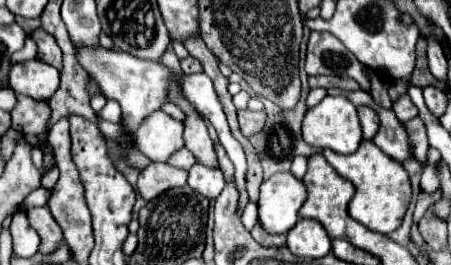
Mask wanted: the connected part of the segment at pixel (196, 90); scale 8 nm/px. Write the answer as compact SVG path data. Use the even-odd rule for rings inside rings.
M204 72L182 76L180 82L182 82L182 92L188 98L188 102L202 116L206 116L214 124L214 128L218 132L218 138L220 138L220 144L226 148L228 158L234 164L234 170L236 170L234 180L236 180L236 186L238 186L238 192L240 192L238 214L242 214L246 204L250 202L248 192L246 192L246 158L244 158L242 146L234 140L234 136L232 136L230 128L228 128L228 122L226 122L226 116L224 116L222 106L218 102L218 96L214 92L214 86L212 86L210 78Z

